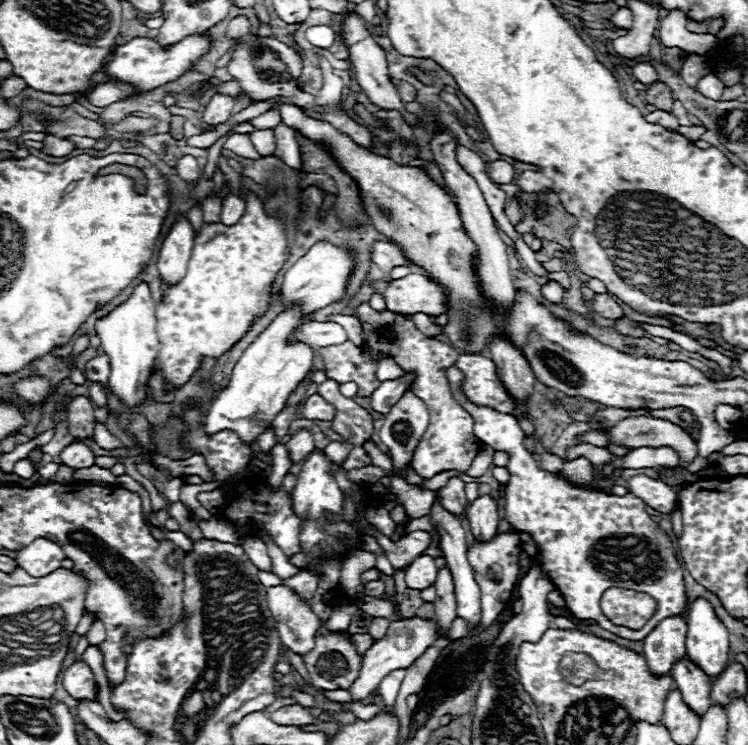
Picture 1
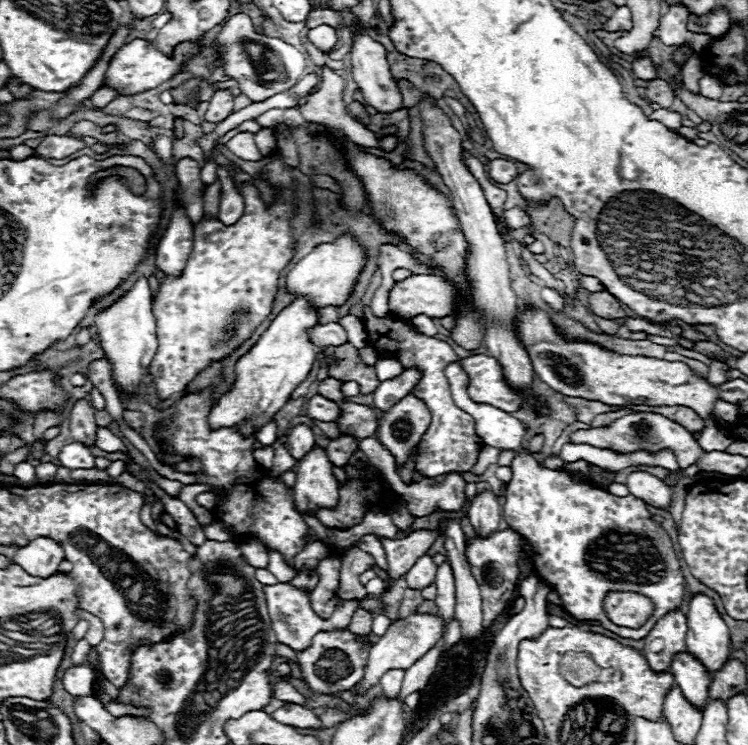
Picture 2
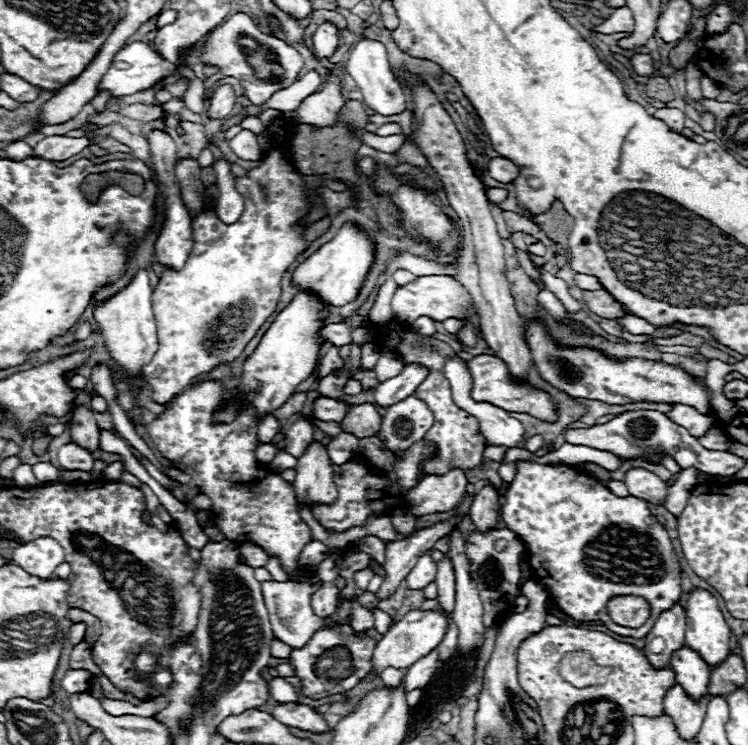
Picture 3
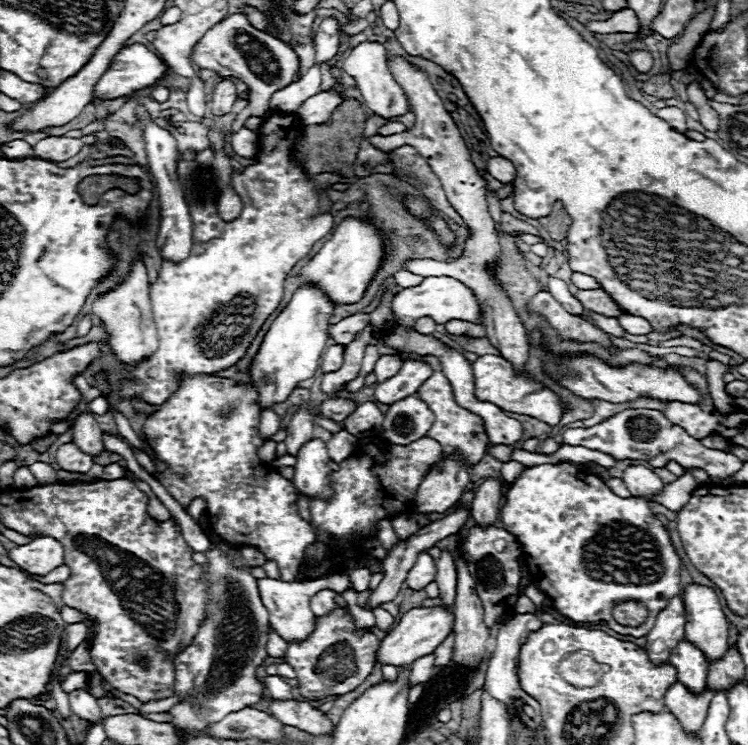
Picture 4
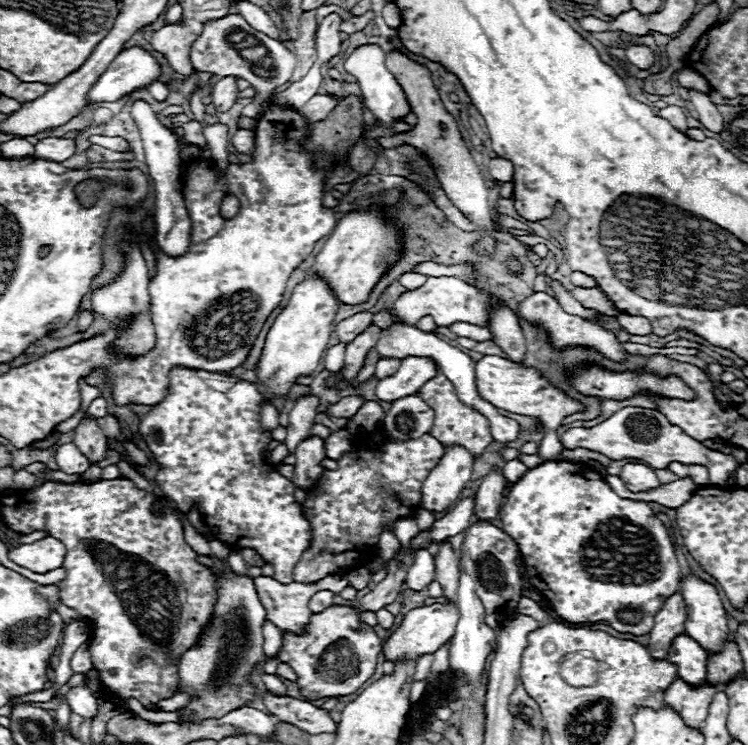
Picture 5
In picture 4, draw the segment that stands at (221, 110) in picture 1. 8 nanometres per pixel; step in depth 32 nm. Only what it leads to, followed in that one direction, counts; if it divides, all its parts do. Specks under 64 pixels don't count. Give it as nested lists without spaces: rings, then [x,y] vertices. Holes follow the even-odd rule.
[[[222,80],[220,84],[216,84],[214,92],[212,92],[212,102],[210,102],[210,114],[212,116],[224,116],[232,110],[232,104],[236,102],[236,88],[232,82]]]

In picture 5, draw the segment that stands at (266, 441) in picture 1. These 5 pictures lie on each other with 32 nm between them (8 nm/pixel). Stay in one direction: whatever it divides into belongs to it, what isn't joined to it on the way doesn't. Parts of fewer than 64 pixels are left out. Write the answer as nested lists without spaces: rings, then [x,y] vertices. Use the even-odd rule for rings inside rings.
[[[262,404],[262,428],[266,428],[266,432],[274,432],[280,424],[280,418],[278,418],[278,412],[274,410],[272,404]]]

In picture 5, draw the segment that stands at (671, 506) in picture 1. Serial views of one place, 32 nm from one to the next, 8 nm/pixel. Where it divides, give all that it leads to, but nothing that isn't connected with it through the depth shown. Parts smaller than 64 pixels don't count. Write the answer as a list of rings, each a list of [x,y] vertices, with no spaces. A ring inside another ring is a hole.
[[[626,464],[622,468],[620,478],[630,492],[648,492],[660,486],[660,480],[654,474],[654,470],[644,464]]]

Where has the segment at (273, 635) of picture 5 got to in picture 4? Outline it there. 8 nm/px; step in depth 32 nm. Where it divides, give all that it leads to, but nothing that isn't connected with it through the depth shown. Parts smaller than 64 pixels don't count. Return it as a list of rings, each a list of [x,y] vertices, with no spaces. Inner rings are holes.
[[[270,628],[270,634],[272,634],[272,636],[268,638],[268,646],[266,646],[266,648],[268,648],[268,654],[270,654],[272,658],[282,658],[282,654],[284,654],[286,648],[288,648],[288,644],[286,644],[272,628]]]

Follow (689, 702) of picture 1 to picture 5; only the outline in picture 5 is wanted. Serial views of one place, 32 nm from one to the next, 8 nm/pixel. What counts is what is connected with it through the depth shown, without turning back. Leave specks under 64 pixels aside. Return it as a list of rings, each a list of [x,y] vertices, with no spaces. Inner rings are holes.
[[[682,634],[674,640],[668,660],[676,664],[678,678],[686,680],[686,684],[702,684],[702,680],[706,680],[708,654],[688,634]]]

